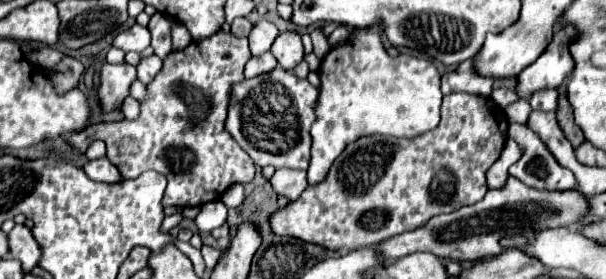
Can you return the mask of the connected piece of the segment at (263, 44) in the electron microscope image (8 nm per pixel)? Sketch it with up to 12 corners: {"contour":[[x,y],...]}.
{"contour":[[268,18],[254,24],[250,38],[252,56],[268,52],[278,28]]}

